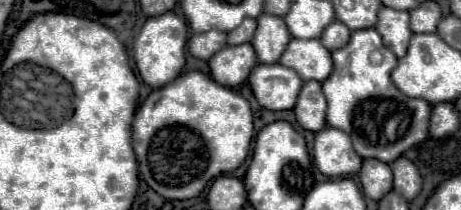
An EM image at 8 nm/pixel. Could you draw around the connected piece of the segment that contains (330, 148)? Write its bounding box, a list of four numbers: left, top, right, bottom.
[313,127,363,177]

